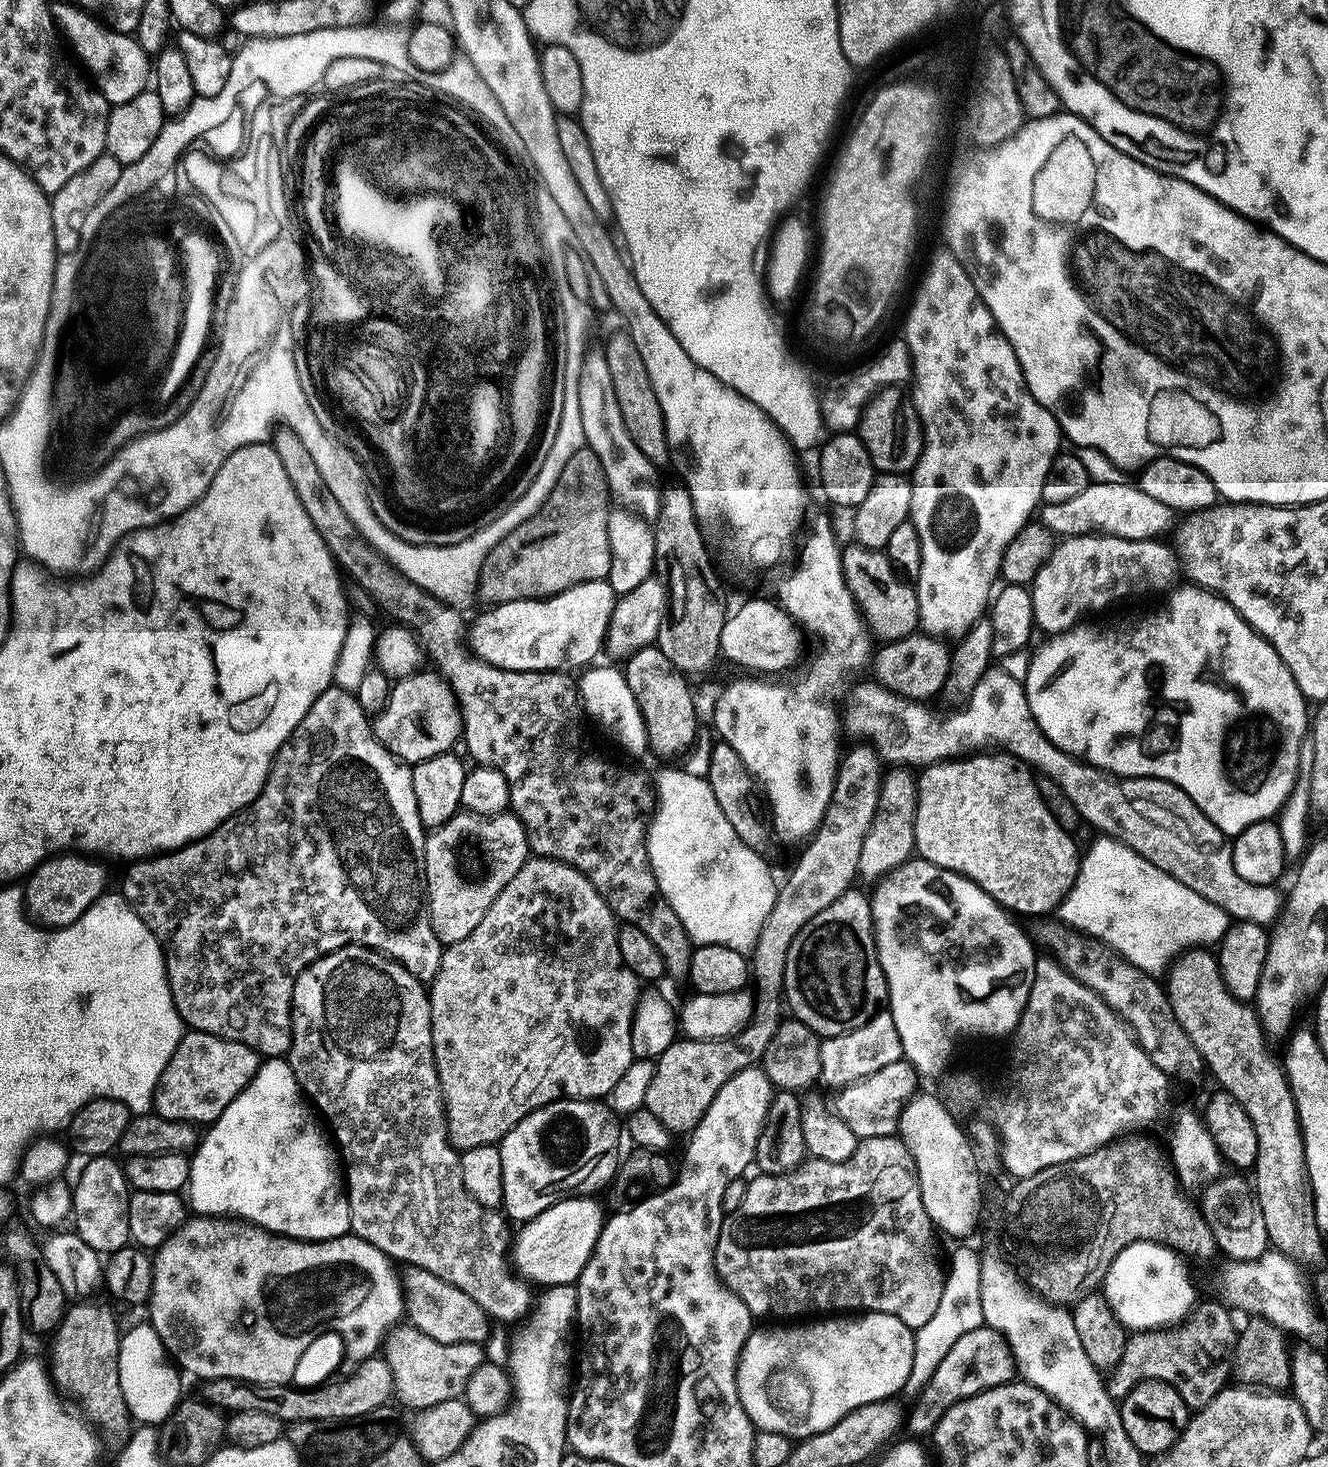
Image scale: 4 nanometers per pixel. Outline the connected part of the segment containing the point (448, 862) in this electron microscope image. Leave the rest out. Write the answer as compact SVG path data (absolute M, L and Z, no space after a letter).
M457 810L445 824L429 831L424 841L424 882L432 927L441 945L466 938L482 922L494 898L502 894L506 882L522 870L529 858L528 829L519 816L508 810L493 817Z

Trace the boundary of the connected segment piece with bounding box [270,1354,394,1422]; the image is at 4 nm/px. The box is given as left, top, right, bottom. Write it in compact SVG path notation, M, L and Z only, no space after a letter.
M379 1355L357 1363L353 1376L345 1380L333 1379L319 1387L292 1390L289 1396L284 1396L276 1405L271 1405L270 1411L285 1422L300 1420L359 1420L373 1415L375 1408L380 1408L388 1399L394 1396L394 1374L388 1361Z

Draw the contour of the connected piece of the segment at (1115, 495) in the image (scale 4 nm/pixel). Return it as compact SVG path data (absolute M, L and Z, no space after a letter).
M1116 478L1108 484L1089 483L1082 494L1074 494L1074 498L1043 510L1043 523L1053 530L1068 527L1067 531L1072 534L1088 534L1099 530L1104 534L1120 536L1123 540L1150 540L1159 537L1164 534L1160 532L1173 527L1174 521L1168 514L1178 514L1177 509L1158 502L1158 498L1146 498L1145 492L1138 494L1135 483L1119 484L1119 479Z

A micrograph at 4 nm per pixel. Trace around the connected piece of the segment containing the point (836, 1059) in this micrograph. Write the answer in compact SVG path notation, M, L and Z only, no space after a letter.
M880 1010L876 1015L867 1017L862 1027L856 1028L853 1032L821 1039L820 1049L822 1050L821 1077L836 1084L835 1086L845 1086L852 1081L871 1077L872 1073L890 1066L904 1054L898 1030L894 1026L894 1018L888 1010Z

